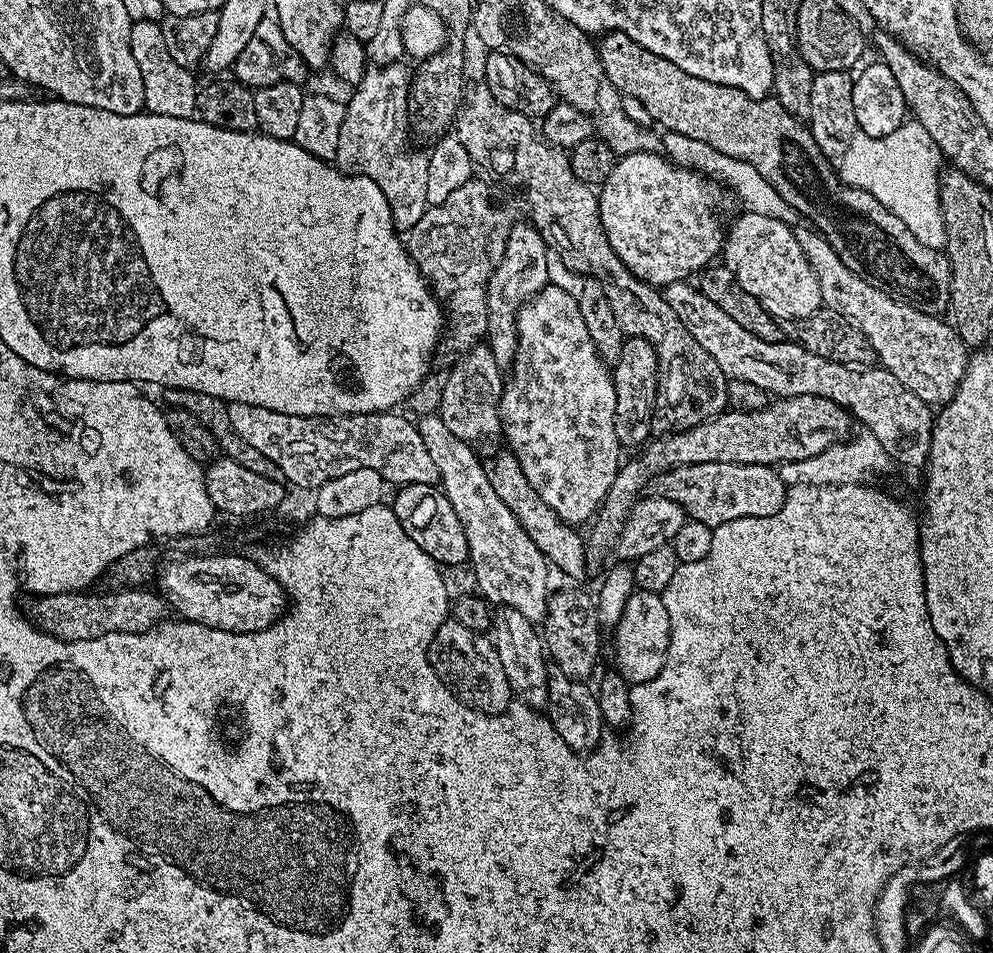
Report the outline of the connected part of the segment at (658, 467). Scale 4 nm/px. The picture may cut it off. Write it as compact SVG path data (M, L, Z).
M785 396L773 399L762 409L748 412L730 408L702 421L698 426L666 432L656 439L653 437L637 453L638 458L630 461L627 459L616 472L614 482L591 525L591 547L611 549L615 545L641 495L642 484L656 474L663 475L680 465L700 465L706 462L769 466L789 464L814 454L822 454L822 450L831 444L846 440L853 431L852 424L854 420L850 413L833 400L821 396Z

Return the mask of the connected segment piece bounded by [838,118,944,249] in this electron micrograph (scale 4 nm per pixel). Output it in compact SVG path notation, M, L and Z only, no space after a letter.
M914 118L909 119L898 130L885 136L867 136L857 131L848 141L848 148L838 160L838 175L845 184L858 190L866 190L882 202L922 242L922 246L944 248L944 226L940 209L939 192L942 179L942 157L934 138L926 134Z

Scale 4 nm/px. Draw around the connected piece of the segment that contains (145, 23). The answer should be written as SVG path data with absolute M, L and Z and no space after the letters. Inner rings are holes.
M137 20L130 30L130 50L138 70L142 70L142 90L144 91L145 109L159 116L170 118L189 118L197 111L196 94L198 83L189 69L178 66L170 49L162 39L162 30L154 20Z

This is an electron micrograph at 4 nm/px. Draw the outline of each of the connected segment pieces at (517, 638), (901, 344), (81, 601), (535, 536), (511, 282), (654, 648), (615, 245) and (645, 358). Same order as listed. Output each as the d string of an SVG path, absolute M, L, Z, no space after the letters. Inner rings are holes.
M497 607L490 616L490 639L498 650L502 670L506 670L506 678L512 687L512 696L529 708L547 709L550 668L546 661L546 645L537 625L518 614L518 610Z
M803 226L795 231L796 241L799 248L806 254L807 261L818 278L819 294L821 305L836 314L842 314L848 320L854 322L866 335L871 348L876 352L877 361L881 367L894 374L912 394L924 404L934 408L941 407L952 400L957 392L957 386L964 377L964 369L968 366L970 355L969 347L961 340L954 326L949 321L942 321L941 317L894 297L883 287L868 281L863 276L856 275L840 258L834 253L833 247L826 242L824 236L814 231L811 227Z
M147 587L128 588L117 592L101 591L95 596L92 590L37 596L30 619L41 632L57 636L60 640L93 640L106 634L138 634L148 632L165 623L170 605L159 591L150 591Z
M511 452L500 455L492 465L489 473L489 480L494 486L494 492L498 494L508 509L518 518L530 540L538 547L538 550L547 558L549 565L562 573L572 577L580 578L586 572L586 550L587 543L584 542L579 532L573 525L568 525L560 520L546 502L538 498L537 492L530 482L527 481L525 474L522 473L521 464Z
M524 222L524 224L514 225L512 229L510 227L507 229L504 237L504 253L488 283L488 334L486 337L488 349L494 354L494 362L498 362L498 366L502 370L511 369L514 364L514 353L518 343L516 316L520 313L521 306L524 301L537 296L543 290L544 285L549 283L548 256L550 260L549 245L545 244L542 234L538 229L533 228L531 223Z
M635 591L632 597L626 602L626 610L622 610L622 618L617 622L612 640L612 652L616 655L615 671L619 672L629 685L650 682L664 669L666 654L668 653L668 643L670 642L670 618L666 614L664 598L658 592Z
M635 152L629 156L620 156L615 161L612 169L604 182L599 185L598 199L600 201L600 222L602 230L606 234L606 238L610 242L610 246L614 250L614 254L618 254L618 258L622 260L626 266L626 270L630 270L630 274L634 274L639 280L653 286L665 286L676 281L683 281L685 278L691 277L690 274L699 273L701 270L709 267L713 263L712 260L721 255L724 247L724 237L726 235L725 225L720 225L720 220L716 217L716 212L712 209L712 204L708 201L708 192L700 185L701 177L695 171L679 166L673 167L667 159L663 160L663 155L654 152Z
M640 336L627 337L622 351L612 365L612 381L614 382L615 408L614 432L623 449L637 449L650 436L646 416L651 415L656 401L656 386L658 383L658 369L656 367L656 352L648 340Z

